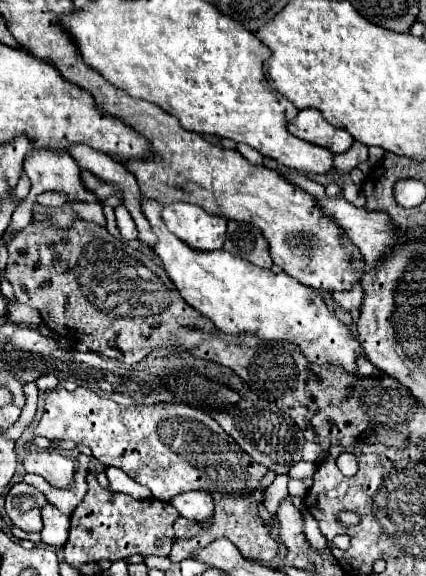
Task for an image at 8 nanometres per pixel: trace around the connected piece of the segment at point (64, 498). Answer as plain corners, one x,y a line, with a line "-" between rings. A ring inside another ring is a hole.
78,469
76,477
74,477
74,483
70,487
66,487
66,489
56,489
50,483
46,483
40,475
34,475
34,473
26,473
24,481
34,485
36,489
40,489
48,497
48,501
52,505
56,505
64,515
70,515
78,507
78,503
84,499
84,495
88,491
86,469

